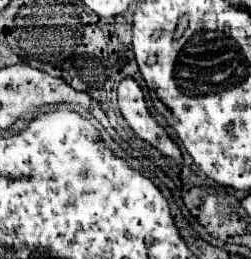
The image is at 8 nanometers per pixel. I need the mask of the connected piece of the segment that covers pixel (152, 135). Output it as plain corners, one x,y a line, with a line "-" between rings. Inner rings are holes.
125,78
119,84
119,108
139,138
153,144
165,156
181,162
179,146
169,138
165,128
159,126
159,122
151,116
147,104
145,104
141,86
133,78

